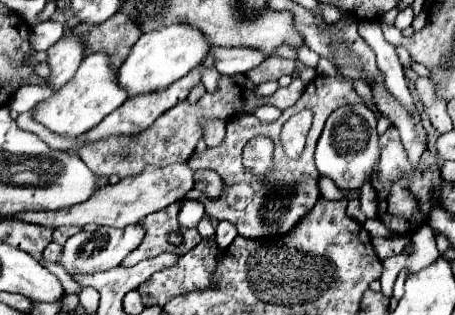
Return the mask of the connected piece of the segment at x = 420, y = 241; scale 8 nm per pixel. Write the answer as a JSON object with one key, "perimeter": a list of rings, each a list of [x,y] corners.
{"perimeter":[[[427,224],[427,226],[421,226],[417,230],[417,234],[411,236],[411,250],[403,250],[401,254],[395,254],[391,258],[385,258],[381,264],[383,264],[383,272],[381,272],[381,292],[385,296],[391,296],[393,292],[393,282],[399,274],[399,270],[403,268],[409,268],[409,270],[415,270],[419,272],[421,268],[429,266],[439,250],[435,246],[435,238],[433,238],[433,228]]]}

